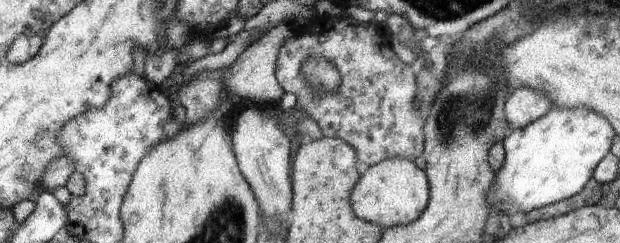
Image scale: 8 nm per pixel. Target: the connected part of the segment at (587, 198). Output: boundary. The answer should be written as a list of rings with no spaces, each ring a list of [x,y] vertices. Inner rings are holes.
[[[592,177],[578,194],[556,204],[540,207],[539,209],[524,213],[525,221],[527,223],[535,223],[540,220],[565,215],[586,205],[600,204],[601,187],[602,185]]]

